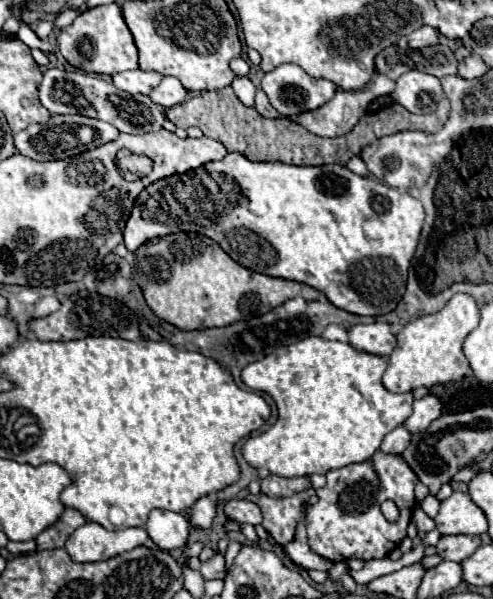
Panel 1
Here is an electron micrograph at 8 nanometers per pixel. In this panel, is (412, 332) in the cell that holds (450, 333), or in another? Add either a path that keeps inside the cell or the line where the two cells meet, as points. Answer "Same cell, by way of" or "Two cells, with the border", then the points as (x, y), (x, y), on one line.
Same cell, by way of (431, 334)

